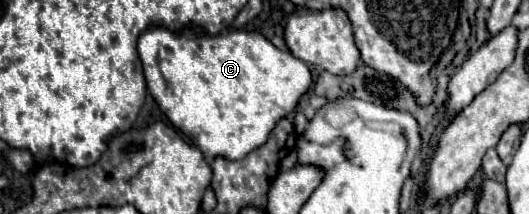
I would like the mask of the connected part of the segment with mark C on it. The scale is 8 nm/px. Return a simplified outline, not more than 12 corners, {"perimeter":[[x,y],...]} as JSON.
{"perimeter":[[260,33],[138,39],[146,85],[206,159],[244,159],[312,73]]}

